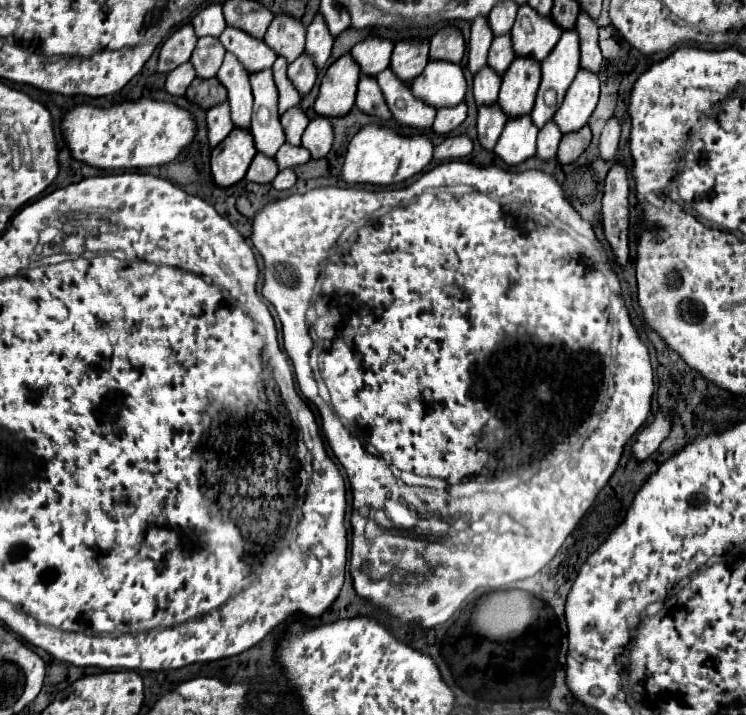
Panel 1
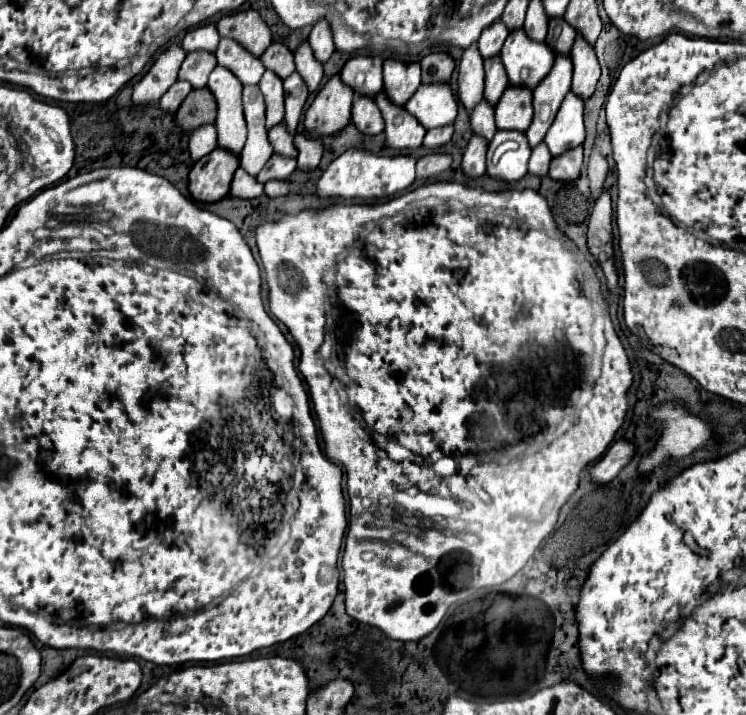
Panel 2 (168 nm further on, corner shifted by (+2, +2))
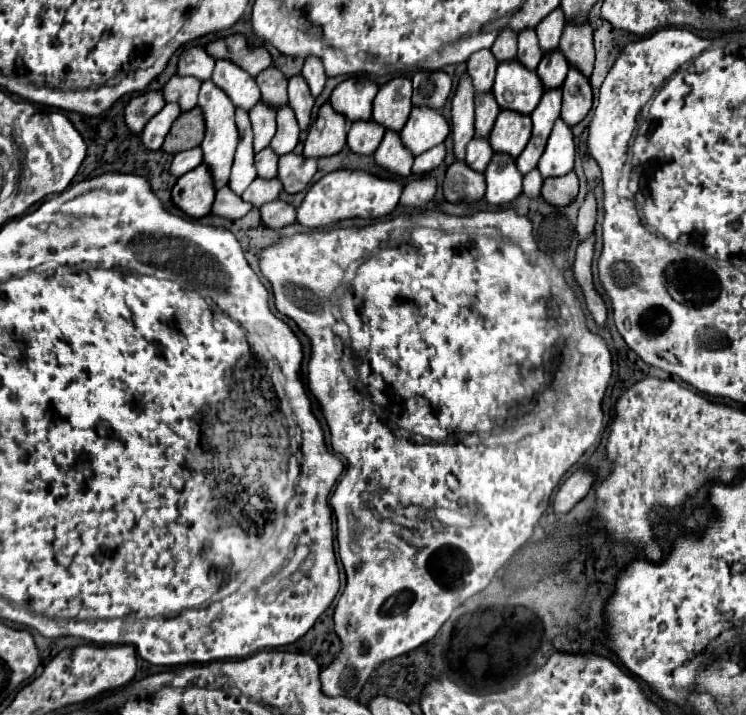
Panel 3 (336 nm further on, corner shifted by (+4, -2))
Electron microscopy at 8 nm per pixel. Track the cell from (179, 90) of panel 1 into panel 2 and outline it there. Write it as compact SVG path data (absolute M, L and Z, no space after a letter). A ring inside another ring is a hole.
M177 80L177 82L165 92L165 96L161 96L159 106L161 106L163 110L167 110L167 112L175 112L175 110L181 106L183 98L189 94L189 90L191 90L191 84L189 84L189 82Z

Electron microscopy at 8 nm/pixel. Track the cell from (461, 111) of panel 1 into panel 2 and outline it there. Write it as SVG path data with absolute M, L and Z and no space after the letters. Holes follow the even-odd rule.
M451 124L449 126L441 126L441 128L431 128L425 134L423 146L427 146L427 148L439 148L445 142L451 140L451 134L453 134L453 126Z

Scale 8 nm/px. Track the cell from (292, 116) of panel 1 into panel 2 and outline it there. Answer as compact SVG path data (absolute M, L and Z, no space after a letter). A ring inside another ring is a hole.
M281 122L281 124L277 124L277 126L273 126L269 130L269 142L273 144L273 150L277 154L285 154L285 156L297 156L297 148L293 144L293 136L295 134L287 130L285 122Z

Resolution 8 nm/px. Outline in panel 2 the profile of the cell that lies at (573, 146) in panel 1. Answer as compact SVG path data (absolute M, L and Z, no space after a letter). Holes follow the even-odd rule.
M583 146L571 148L565 154L551 160L549 176L557 180L575 180L579 176L581 164L583 164Z

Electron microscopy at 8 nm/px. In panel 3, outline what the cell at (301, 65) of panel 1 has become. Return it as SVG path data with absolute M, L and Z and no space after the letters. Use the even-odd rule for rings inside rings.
M289 106L277 110L277 134L271 140L271 150L277 156L293 152L299 142L299 126L295 126L295 114L291 114Z

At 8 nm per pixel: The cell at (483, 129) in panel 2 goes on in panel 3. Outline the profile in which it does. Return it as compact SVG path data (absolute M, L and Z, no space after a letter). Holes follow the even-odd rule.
M471 140L467 146L467 156L465 156L465 164L475 170L475 172L485 172L489 160L493 156L493 150L489 146L487 140Z

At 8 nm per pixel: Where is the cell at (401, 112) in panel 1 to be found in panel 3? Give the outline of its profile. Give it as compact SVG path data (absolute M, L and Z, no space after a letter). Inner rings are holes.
M391 130L385 132L385 138L377 152L373 154L377 166L385 168L391 174L397 174L401 178L407 178L411 174L411 162L413 158L407 156L407 150L403 150L399 142L399 134L391 134Z

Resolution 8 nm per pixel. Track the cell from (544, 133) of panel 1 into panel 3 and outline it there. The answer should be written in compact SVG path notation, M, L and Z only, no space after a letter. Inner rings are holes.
M531 170L531 174L527 174L523 178L523 194L527 198L539 198L541 196L541 184L543 184L543 178L541 178L539 170Z

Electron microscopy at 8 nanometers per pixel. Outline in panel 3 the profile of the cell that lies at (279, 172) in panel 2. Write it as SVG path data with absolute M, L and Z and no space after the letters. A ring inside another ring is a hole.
M255 178L251 182L251 186L243 192L243 200L249 202L253 208L261 208L265 202L271 202L279 196L279 192L283 190L283 186L279 186L279 180L273 178L271 182L259 182L259 178Z

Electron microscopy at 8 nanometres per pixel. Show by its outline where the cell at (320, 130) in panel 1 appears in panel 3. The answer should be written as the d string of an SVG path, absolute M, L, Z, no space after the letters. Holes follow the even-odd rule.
M285 154L279 158L277 178L281 180L283 190L287 194L301 192L311 182L315 172L317 172L317 162L313 158L303 158L297 154Z

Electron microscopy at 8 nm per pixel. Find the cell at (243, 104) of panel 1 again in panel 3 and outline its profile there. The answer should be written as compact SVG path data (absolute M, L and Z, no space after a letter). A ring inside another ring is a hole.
M211 80L203 82L197 106L201 108L203 118L205 118L205 138L201 142L203 164L211 172L215 190L219 190L227 184L227 174L231 172L231 158L235 154L235 142L239 142L239 134L235 130L235 108L231 106L231 100L227 98L227 94L223 94Z

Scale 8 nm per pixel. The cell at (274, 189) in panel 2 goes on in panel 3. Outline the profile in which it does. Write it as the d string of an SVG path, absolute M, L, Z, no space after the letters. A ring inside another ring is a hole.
M283 200L267 202L267 206L261 208L261 220L271 230L289 226L295 222L295 208Z

